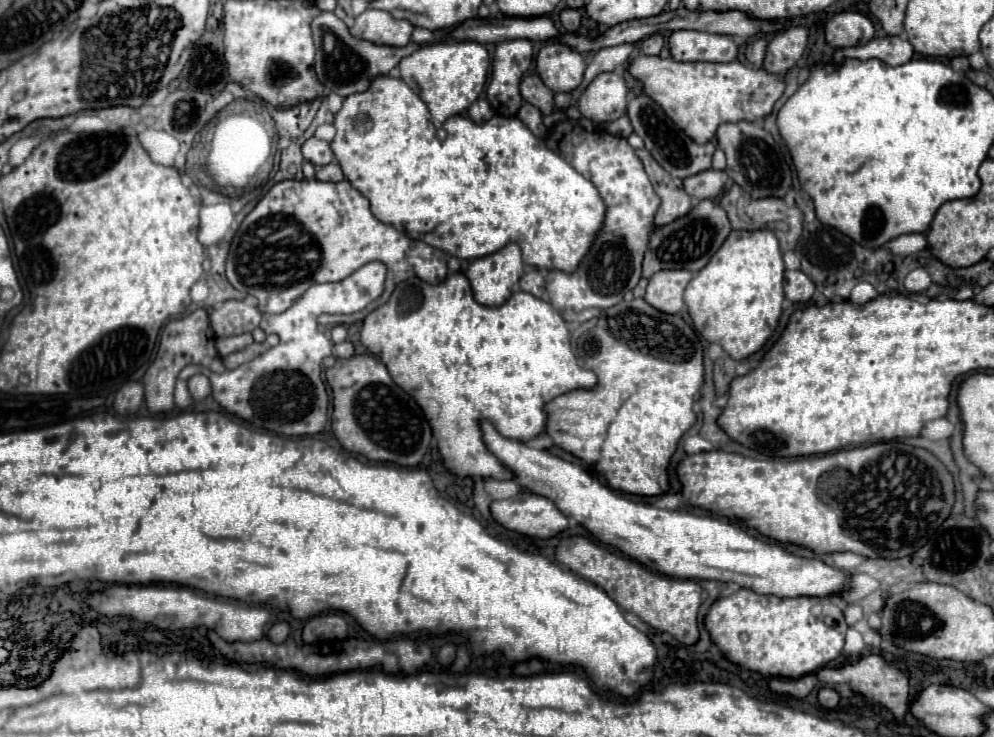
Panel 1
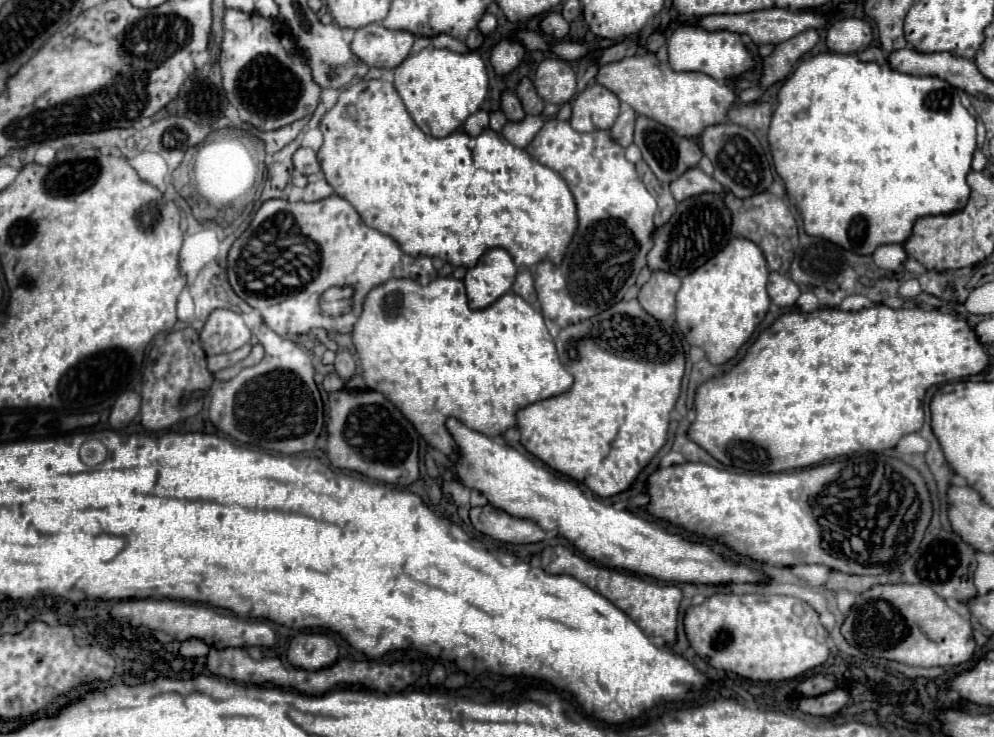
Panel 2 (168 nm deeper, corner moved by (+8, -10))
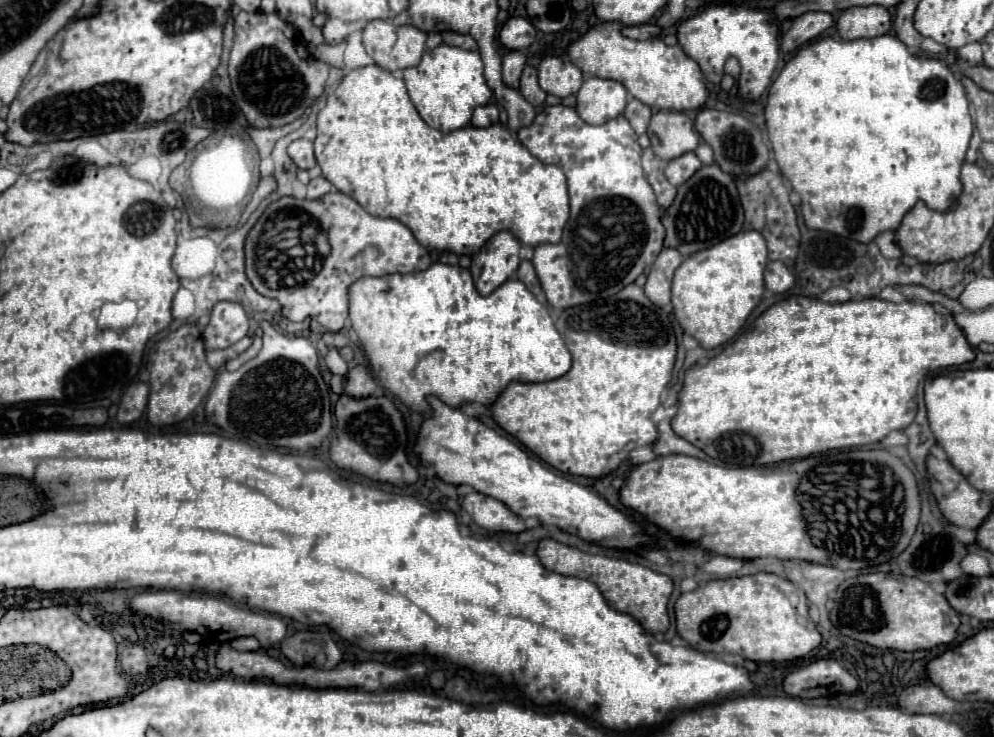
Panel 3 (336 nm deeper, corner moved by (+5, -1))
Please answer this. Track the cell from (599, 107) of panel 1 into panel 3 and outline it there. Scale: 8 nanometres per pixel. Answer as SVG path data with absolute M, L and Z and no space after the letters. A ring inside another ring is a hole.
M589 77L577 93L577 113L587 123L605 123L623 113L627 91L619 81Z

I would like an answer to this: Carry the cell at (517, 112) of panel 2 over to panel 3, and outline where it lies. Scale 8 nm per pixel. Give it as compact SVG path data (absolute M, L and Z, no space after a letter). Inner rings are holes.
M507 51L503 55L503 81L509 87L517 89L523 65L525 65L525 55L521 51Z

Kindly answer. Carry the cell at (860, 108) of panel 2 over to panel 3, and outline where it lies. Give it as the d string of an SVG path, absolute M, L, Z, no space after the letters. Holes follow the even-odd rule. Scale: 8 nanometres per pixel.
M881 35L875 39L853 39L853 41L835 41L833 37L825 37L801 47L797 55L787 61L787 65L783 67L783 71L769 89L767 107L765 107L765 125L781 175L789 179L793 191L801 195L803 209L811 209L809 213L803 213L807 227L825 229L841 237L859 237L861 243L871 243L881 231L895 231L903 215L917 201L923 201L929 209L935 211L945 211L955 203L957 195L961 193L959 171L965 161L965 151L969 147L973 123L967 113L967 97L961 81L951 71L951 93L947 93L947 79L949 79L949 67L943 61L935 57L913 55L907 49L907 45L899 41L895 35Z

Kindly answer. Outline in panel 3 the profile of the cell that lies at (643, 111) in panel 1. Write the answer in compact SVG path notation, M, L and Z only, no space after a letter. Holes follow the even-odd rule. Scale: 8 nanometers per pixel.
M657 111L651 117L647 135L659 141L659 147L653 147L653 151L663 161L671 161L687 151L695 151L699 145L699 135L693 121L685 113L677 111Z

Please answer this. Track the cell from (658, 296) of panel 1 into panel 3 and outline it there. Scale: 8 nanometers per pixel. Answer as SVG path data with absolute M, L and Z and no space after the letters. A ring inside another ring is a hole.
M665 247L651 265L651 273L647 275L645 283L645 295L649 295L649 299L659 307L665 307L671 301L673 273L681 265L681 261L683 257L679 255L677 249Z

